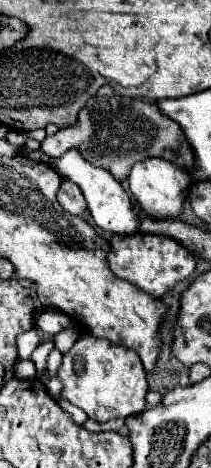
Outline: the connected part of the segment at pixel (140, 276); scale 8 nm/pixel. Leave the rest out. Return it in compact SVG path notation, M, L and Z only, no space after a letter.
M133 233L133 235L113 235L109 243L111 243L111 251L107 255L109 269L119 279L129 281L143 293L149 293L157 299L163 297L169 289L173 289L175 283L179 283L181 279L189 277L195 271L195 255L189 253L181 243L177 243L171 237Z

